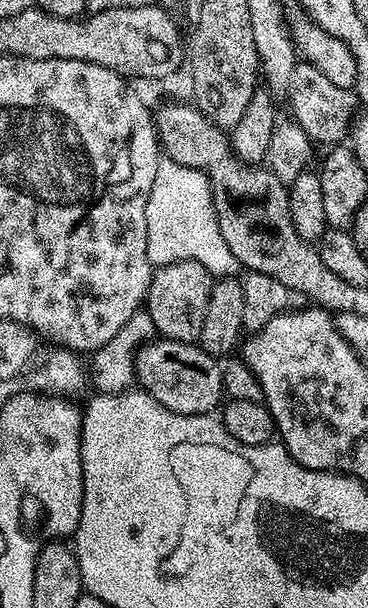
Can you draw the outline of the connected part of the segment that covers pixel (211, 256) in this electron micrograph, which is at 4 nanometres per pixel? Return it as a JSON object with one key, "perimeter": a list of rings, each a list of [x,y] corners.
{"perimeter":[[[163,158],[151,185],[146,205],[147,256],[154,267],[192,260],[200,263],[208,273],[217,278],[237,274],[240,264],[227,245],[218,227],[214,209],[212,184],[208,176],[184,163]]]}

